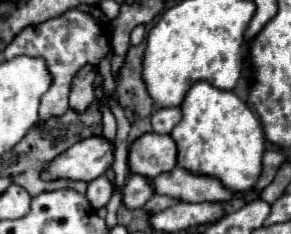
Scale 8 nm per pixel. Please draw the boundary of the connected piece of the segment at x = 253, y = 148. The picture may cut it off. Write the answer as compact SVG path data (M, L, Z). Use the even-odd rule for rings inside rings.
M206 81L190 87L180 109L182 121L172 131L178 143L178 165L198 175L218 177L234 193L250 191L260 177L264 153L264 133L254 111L236 93L218 91Z

